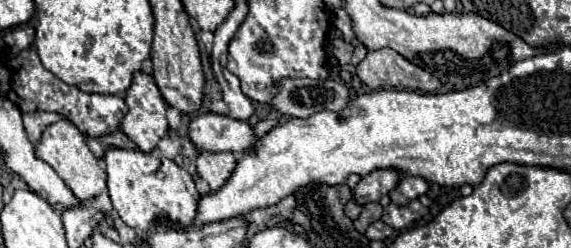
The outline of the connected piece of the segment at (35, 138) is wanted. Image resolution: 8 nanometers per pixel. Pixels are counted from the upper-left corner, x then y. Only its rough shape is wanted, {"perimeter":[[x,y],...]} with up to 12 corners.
{"perimeter":[[55,112],[23,114],[29,140],[37,144],[45,126],[67,120]]}

